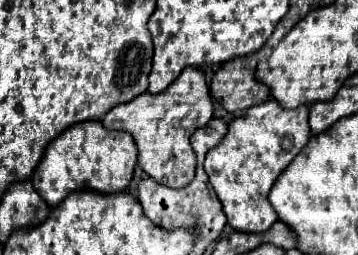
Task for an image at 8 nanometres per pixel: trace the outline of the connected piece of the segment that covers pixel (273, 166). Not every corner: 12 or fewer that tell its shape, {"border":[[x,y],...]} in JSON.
{"border":[[268,99],[204,161],[228,225],[264,233],[268,193],[310,139],[308,107]]}

